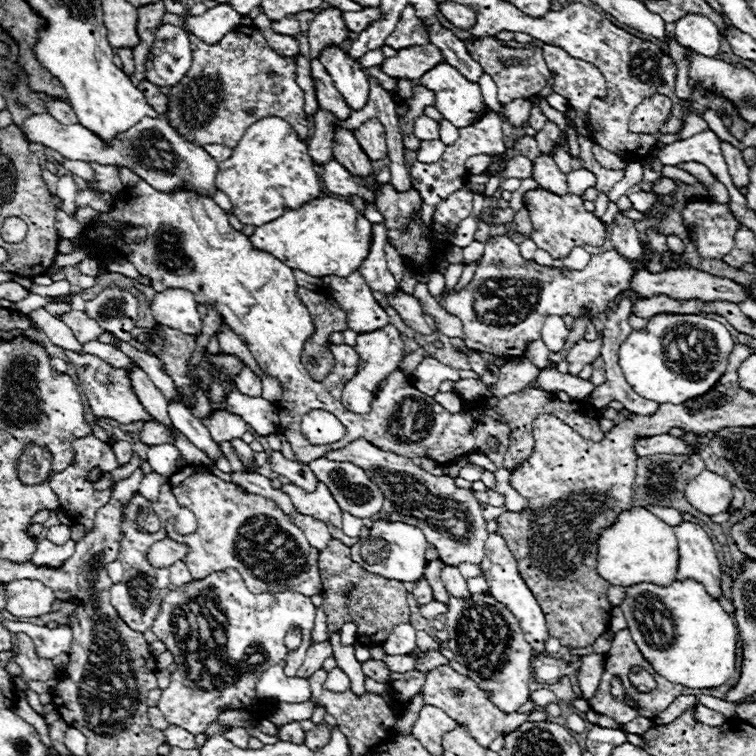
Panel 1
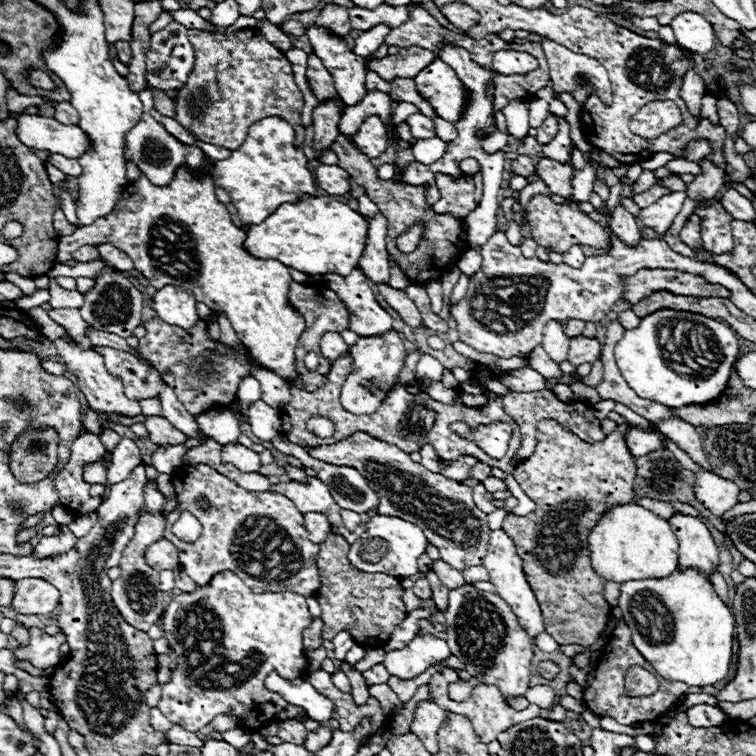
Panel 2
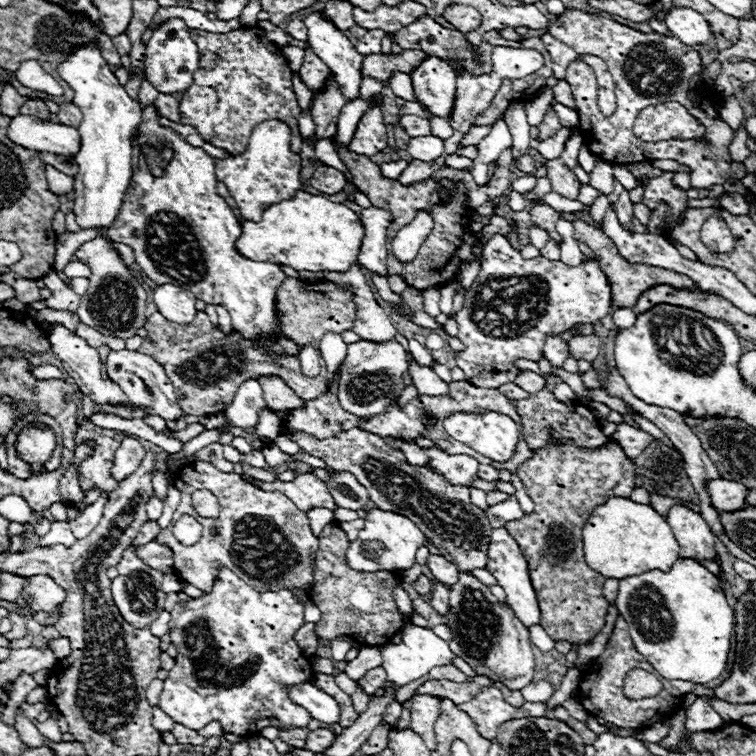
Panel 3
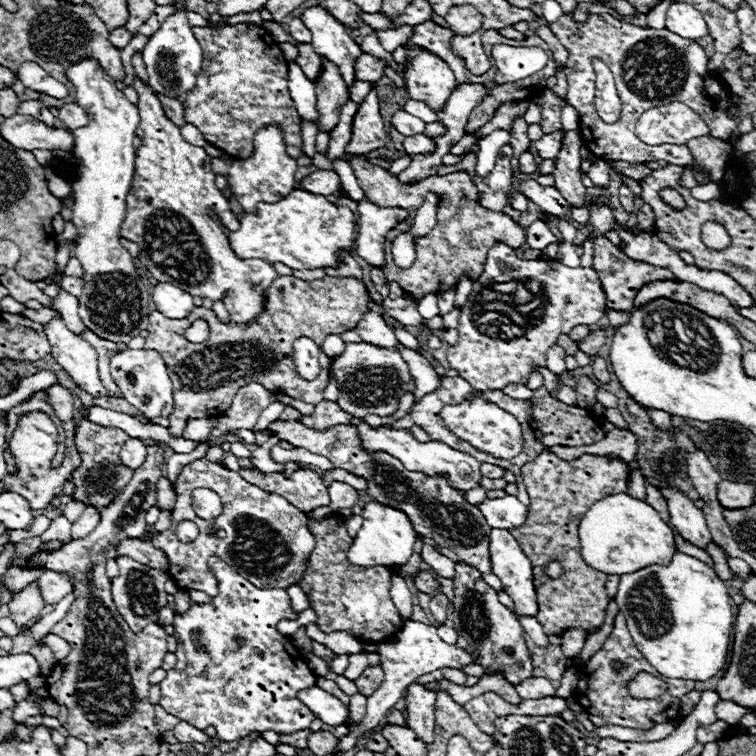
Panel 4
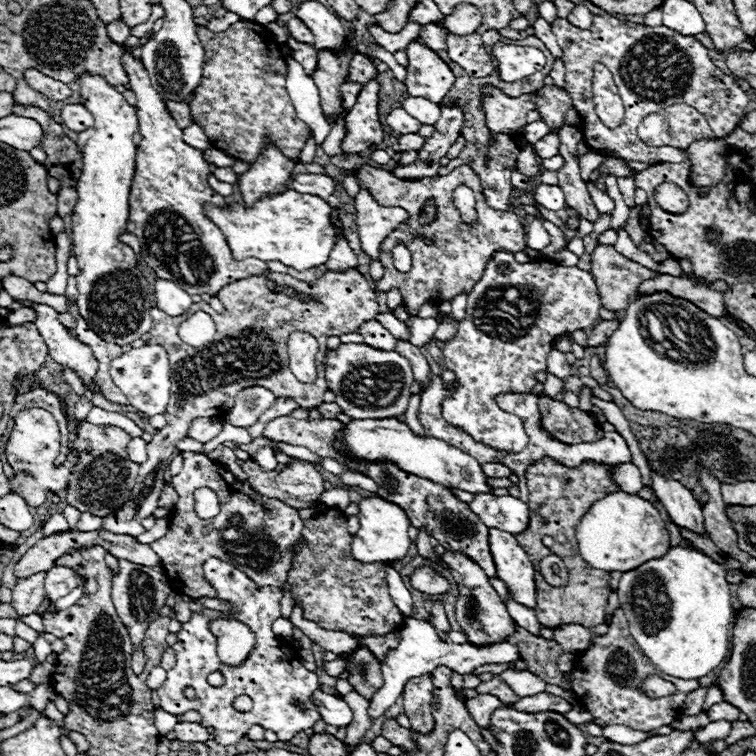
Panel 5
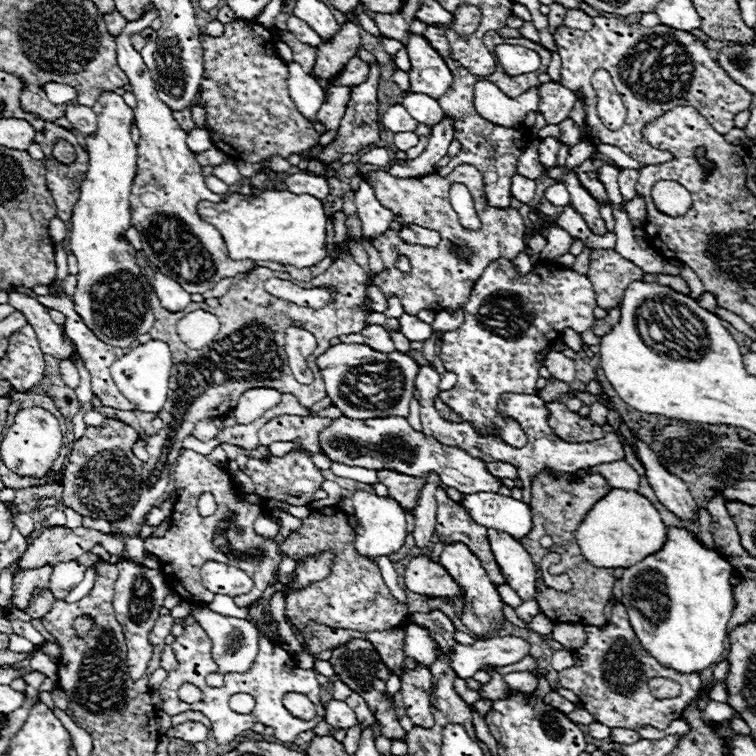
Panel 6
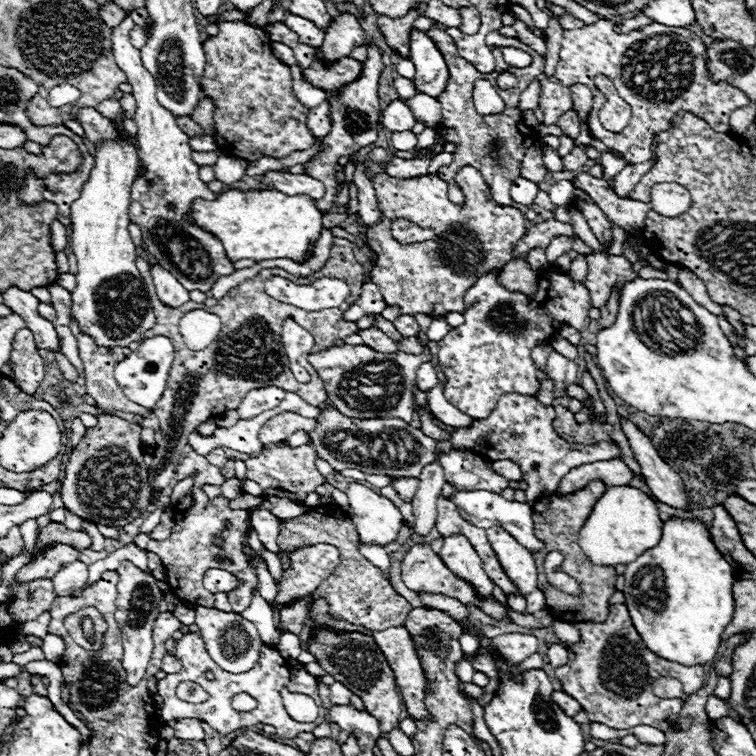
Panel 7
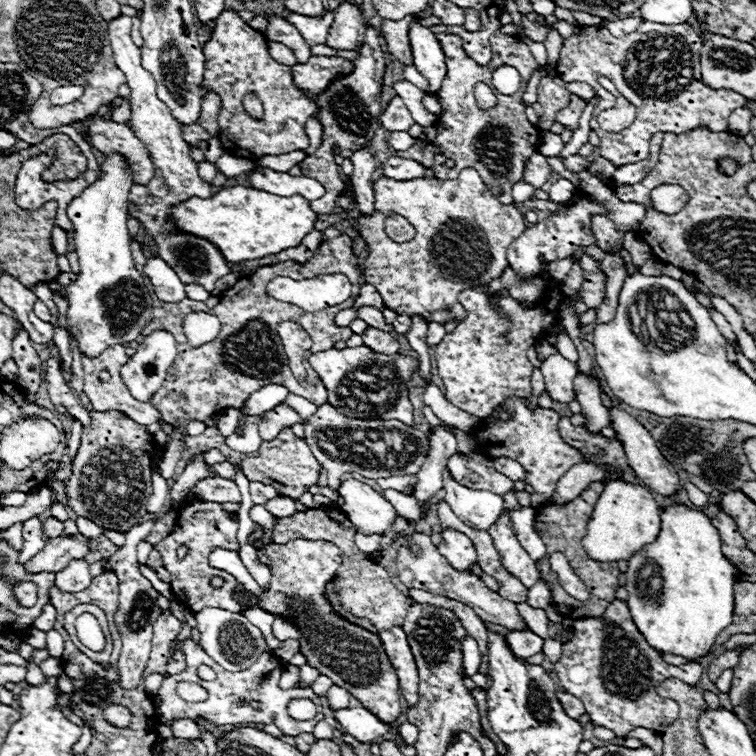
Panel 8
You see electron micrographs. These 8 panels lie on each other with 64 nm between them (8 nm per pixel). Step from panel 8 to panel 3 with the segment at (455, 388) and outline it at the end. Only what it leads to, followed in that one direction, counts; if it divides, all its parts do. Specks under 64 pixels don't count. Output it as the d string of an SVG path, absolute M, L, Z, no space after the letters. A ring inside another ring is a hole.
M492 236L492 240L484 246L480 274L464 300L464 308L456 316L458 338L466 348L462 352L454 352L456 366L462 368L470 384L480 388L500 388L502 384L514 382L516 376L522 372L520 368L514 366L516 360L526 358L538 362L540 358L544 358L544 342L548 334L558 336L576 324L594 324L602 320L610 310L612 310L610 286L594 258L582 262L576 268L566 266L562 262L546 260L542 256L524 260L520 252L512 248L512 244L504 236ZM492 411L484 412L484 414L466 414L466 412L450 414L444 420L444 430L452 438L468 444L470 448L476 448L476 452L480 452L492 460L498 460L498 462L512 458L512 454L516 452L516 444L520 440L518 424L510 416Z

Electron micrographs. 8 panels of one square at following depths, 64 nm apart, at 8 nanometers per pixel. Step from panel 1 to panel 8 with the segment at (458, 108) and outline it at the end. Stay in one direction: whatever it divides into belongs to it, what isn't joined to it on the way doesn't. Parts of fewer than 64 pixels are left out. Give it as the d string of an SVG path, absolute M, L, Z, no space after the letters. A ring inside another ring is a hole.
M418 20L410 24L410 44L412 44L412 56L416 70L428 78L430 88L434 92L440 90L442 80L446 76L446 64L444 64L444 52L434 36L434 32L426 26L420 26Z

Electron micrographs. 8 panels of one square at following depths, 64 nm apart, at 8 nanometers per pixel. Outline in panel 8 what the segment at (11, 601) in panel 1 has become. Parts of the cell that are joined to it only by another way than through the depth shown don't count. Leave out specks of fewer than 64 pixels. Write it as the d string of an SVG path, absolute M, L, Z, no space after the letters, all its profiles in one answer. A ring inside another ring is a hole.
M80 558L80 560L72 560L64 570L60 570L56 574L54 584L62 590L62 592L80 592L84 588L90 586L90 564Z

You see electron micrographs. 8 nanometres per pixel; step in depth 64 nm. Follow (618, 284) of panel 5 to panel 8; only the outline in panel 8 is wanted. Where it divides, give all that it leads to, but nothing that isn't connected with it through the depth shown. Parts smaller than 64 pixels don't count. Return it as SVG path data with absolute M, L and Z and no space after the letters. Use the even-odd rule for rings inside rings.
M582 254L578 258L578 264L584 272L584 282L578 290L578 296L588 308L596 308L604 300L604 276L598 272L598 262L594 262L588 254Z

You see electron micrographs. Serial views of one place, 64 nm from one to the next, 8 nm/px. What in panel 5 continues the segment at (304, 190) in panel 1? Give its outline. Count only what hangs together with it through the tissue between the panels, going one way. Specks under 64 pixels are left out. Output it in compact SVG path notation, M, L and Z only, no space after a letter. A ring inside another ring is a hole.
M266 148L262 152L262 158L256 160L246 174L238 174L238 184L242 190L242 202L246 206L252 206L256 200L260 200L264 194L280 194L288 188L288 180L292 178L294 162L286 158L278 148Z

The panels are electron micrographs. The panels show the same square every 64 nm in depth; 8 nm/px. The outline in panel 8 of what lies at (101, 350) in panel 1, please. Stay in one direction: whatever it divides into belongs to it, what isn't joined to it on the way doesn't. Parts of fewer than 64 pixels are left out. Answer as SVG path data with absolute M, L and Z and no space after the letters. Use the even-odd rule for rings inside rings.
M154 330L142 338L136 354L124 370L120 370L128 390L136 400L150 402L152 394L162 386L168 366L176 358L176 338L168 330Z

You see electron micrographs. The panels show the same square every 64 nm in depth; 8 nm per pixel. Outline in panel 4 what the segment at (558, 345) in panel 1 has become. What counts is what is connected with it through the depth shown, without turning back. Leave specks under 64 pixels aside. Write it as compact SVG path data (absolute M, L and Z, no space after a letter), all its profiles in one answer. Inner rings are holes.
M552 346L548 350L548 356L546 356L546 368L550 372L554 372L556 376L562 376L566 372L566 364L564 364L564 356L566 352L560 348L560 346Z

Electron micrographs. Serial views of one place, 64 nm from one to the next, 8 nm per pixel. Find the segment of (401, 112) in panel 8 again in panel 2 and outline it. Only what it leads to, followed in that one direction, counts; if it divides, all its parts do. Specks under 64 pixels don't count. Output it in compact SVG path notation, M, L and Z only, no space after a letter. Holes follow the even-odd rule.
M420 112L408 116L406 122L408 122L410 134L412 134L414 138L434 138L434 136L436 136L436 132L434 132L434 122L432 122L428 116L420 114Z

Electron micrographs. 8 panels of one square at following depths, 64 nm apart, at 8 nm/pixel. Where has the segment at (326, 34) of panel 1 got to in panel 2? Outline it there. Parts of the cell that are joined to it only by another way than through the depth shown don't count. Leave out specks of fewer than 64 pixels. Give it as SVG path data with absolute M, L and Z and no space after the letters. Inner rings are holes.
M326 4L326 8L316 18L316 24L328 28L336 36L344 36L344 34L348 34L352 30L348 8L338 6L338 4Z

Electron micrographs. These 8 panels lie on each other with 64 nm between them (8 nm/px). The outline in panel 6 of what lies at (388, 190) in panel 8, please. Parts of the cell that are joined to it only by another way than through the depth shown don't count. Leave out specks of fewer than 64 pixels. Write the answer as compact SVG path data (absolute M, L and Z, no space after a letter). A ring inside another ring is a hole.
M470 164L458 166L446 178L438 174L430 174L422 178L396 178L388 172L378 170L378 172L370 172L366 180L368 184L372 184L380 204L384 204L384 208L394 212L396 216L390 228L372 240L372 246L380 252L384 260L384 272L372 276L372 284L376 284L386 298L396 296L402 302L406 314L416 316L420 310L440 312L444 308L448 310L462 308L468 302L474 282L482 276L482 272L492 262L496 262L498 258L512 260L526 248L524 244L526 226L522 216L514 208L488 206L484 196L482 174ZM452 182L460 182L470 190L474 198L474 208L478 212L478 220L482 224L478 230L464 228L458 220L458 214L450 206L448 190ZM400 224L418 224L422 228L436 230L440 234L440 244L436 248L406 244L398 238ZM400 254L404 254L410 260L408 272L402 272L396 268L396 260Z

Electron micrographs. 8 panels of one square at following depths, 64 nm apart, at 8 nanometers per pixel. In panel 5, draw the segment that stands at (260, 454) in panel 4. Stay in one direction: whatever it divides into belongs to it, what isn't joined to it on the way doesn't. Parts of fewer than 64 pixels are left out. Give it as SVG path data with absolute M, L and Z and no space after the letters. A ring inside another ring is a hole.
M270 446L260 448L260 450L256 452L254 460L256 460L264 470L272 470L272 468L278 464L278 462L276 462L276 458L274 458L274 454L272 454L272 450L270 450Z

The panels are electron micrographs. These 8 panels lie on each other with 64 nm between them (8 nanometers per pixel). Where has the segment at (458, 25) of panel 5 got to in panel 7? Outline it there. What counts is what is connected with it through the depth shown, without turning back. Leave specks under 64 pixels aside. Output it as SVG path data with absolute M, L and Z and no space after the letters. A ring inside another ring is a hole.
M462 8L460 16L464 20L464 24L460 24L460 30L464 34L476 34L480 28L480 14L476 12L476 8Z

